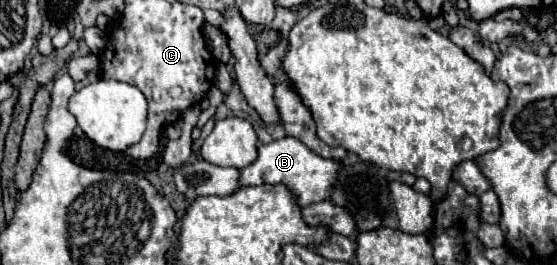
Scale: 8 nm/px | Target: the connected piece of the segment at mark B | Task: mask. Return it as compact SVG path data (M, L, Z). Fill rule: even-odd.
M283 137L279 141L271 141L267 145L259 147L259 157L249 167L241 169L241 185L287 185L295 195L297 203L301 207L307 207L311 203L319 203L331 197L331 187L335 187L335 181L339 177L343 161L335 159L323 159L315 155L307 145L303 145L295 137Z

